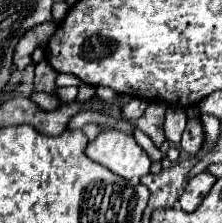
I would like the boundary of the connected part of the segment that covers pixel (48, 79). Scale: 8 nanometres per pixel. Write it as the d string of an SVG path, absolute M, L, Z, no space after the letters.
M41 60L35 64L35 82L33 88L37 92L53 92L55 90L55 76L57 70L53 70L53 66L49 66L47 60Z

